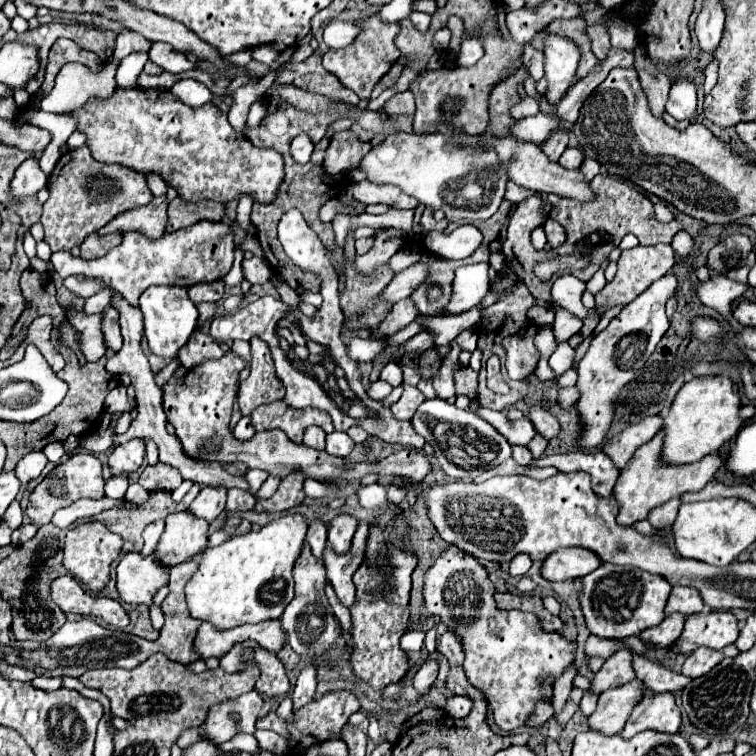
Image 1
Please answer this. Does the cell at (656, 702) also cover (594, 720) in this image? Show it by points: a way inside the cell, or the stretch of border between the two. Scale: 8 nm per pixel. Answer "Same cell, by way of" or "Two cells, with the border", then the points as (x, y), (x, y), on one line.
Two cells, with the border (620, 734), (625, 728), (634, 706), (637, 706), (642, 701), (647, 691)

